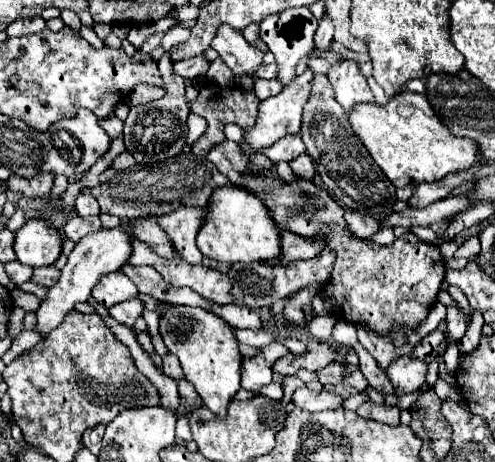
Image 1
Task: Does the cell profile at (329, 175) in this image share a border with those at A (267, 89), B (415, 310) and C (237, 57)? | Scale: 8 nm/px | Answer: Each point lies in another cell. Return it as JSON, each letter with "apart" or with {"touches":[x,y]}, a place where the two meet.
{"A":"apart","B":{"touches":[331,195]},"C":"apart"}

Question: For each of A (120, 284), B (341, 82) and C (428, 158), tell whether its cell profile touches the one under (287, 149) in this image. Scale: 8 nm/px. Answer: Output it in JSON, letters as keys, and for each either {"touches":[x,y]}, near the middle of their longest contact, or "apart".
{"A":"apart","B":"apart","C":"apart"}

